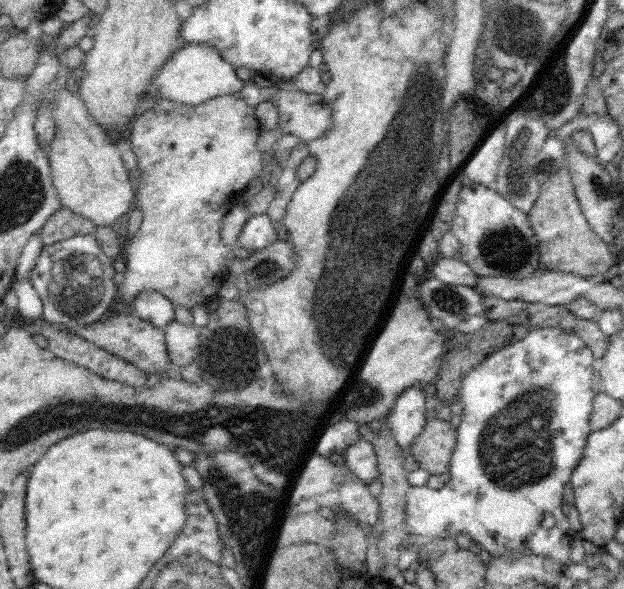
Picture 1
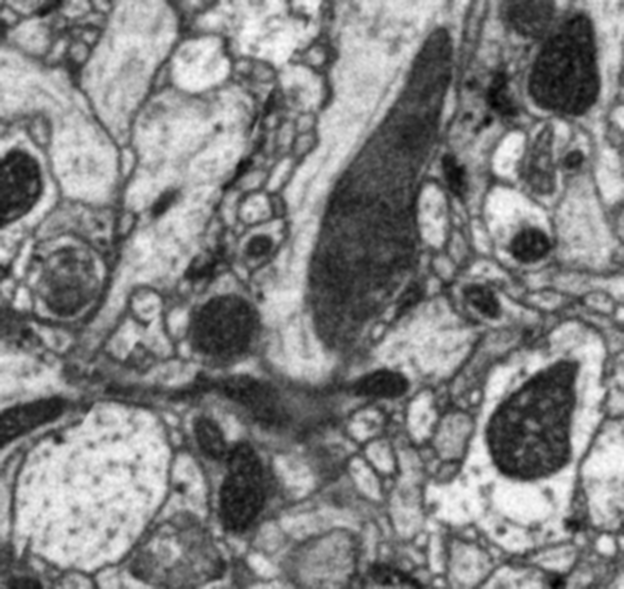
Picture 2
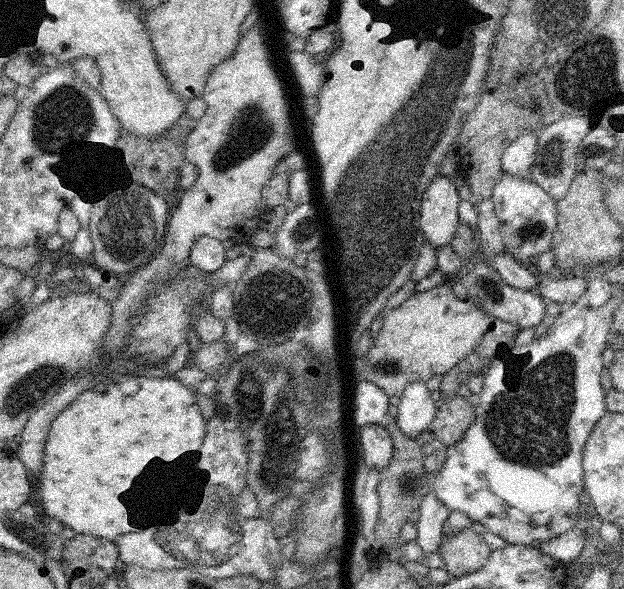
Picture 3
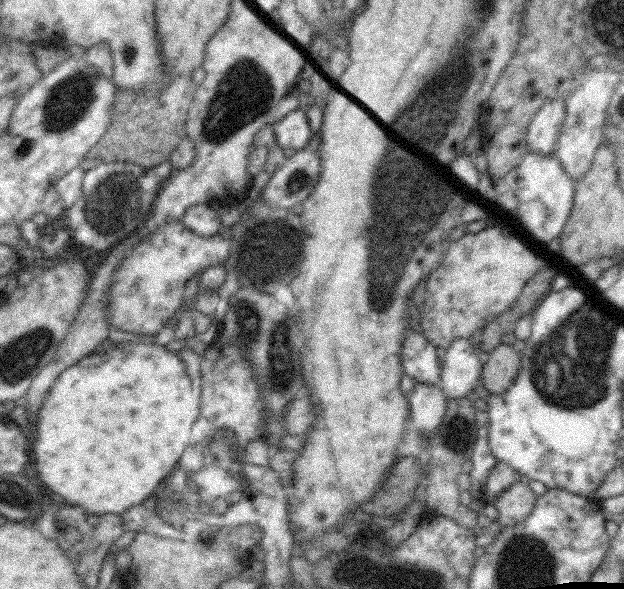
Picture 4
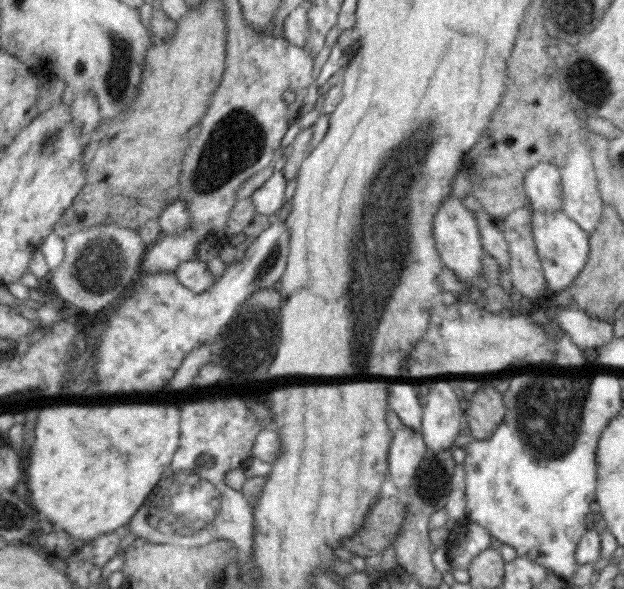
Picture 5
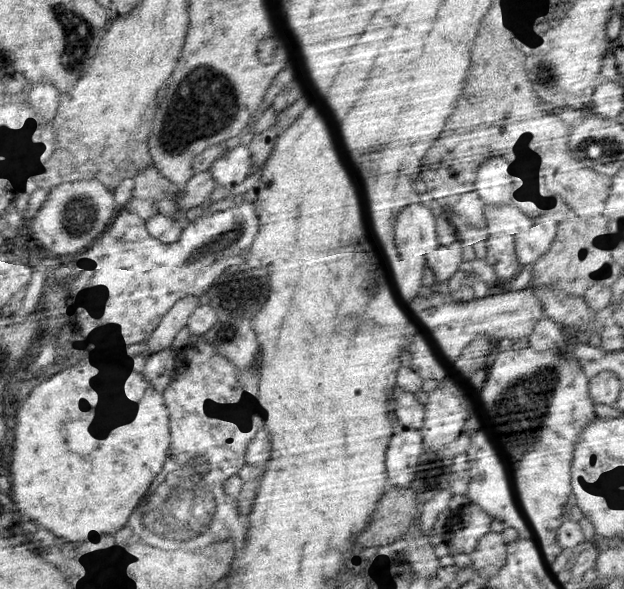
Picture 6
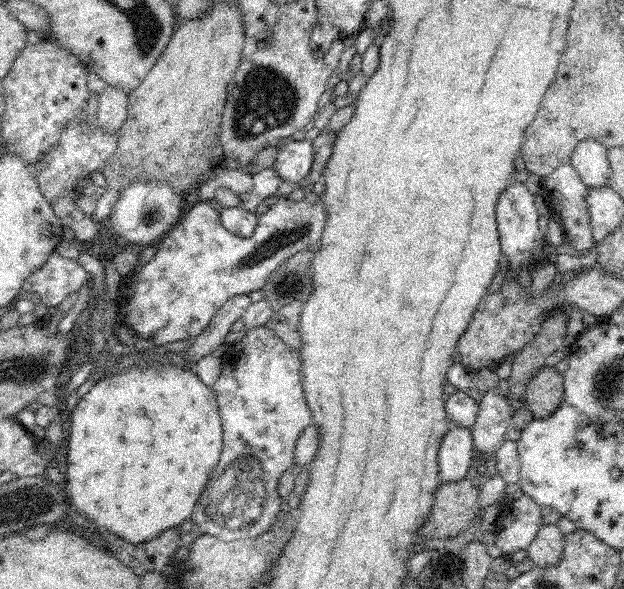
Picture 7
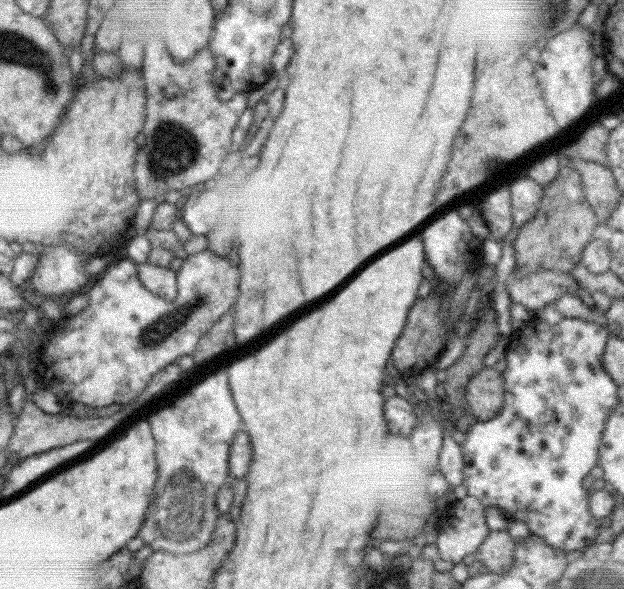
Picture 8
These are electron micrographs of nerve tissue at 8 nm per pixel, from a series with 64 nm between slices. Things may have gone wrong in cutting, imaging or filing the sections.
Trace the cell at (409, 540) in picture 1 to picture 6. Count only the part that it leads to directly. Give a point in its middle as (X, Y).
(491, 555)

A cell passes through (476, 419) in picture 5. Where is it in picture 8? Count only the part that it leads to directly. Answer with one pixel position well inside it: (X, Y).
(486, 395)

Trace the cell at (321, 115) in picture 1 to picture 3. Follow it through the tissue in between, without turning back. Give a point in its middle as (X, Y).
(304, 73)

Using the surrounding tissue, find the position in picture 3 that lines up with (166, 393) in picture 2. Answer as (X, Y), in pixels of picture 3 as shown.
(210, 368)

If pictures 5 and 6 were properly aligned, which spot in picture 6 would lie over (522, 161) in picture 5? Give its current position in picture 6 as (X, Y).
(472, 151)

